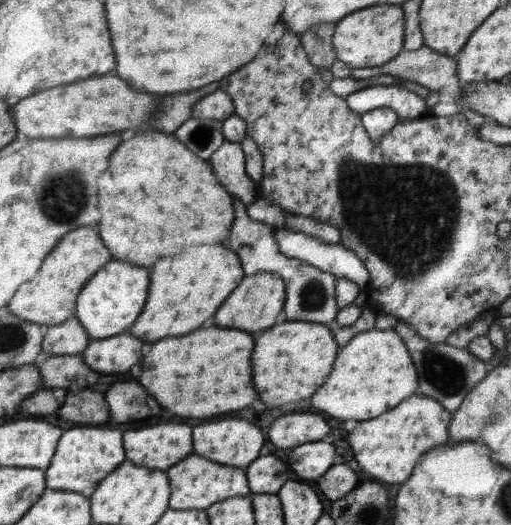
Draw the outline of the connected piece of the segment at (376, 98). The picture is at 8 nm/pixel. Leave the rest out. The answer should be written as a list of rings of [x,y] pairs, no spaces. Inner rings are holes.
[[[400,85],[359,88],[347,95],[346,103],[360,115],[376,107],[389,107],[400,118],[414,118],[428,113],[424,99]]]

